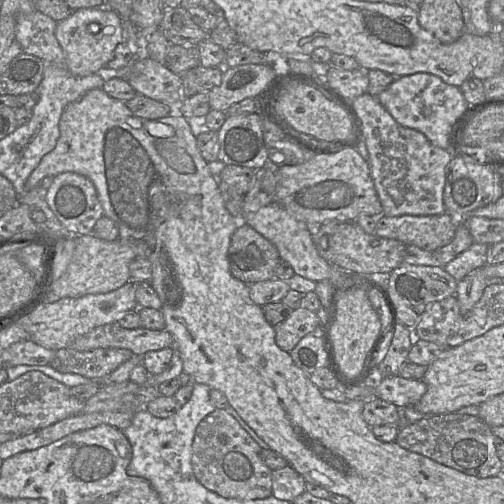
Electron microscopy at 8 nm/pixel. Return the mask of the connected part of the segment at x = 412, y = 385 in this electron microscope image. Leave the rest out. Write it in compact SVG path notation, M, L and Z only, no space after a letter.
M401 376L385 377L375 389L377 397L395 404L398 408L414 406L425 394L423 380L406 379Z

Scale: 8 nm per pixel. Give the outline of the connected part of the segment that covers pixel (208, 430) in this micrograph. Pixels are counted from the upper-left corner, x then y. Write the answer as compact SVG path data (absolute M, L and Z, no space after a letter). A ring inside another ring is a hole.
M216 408L197 425L191 463L196 479L224 498L263 499L272 495L272 470L260 457L262 448L225 409Z

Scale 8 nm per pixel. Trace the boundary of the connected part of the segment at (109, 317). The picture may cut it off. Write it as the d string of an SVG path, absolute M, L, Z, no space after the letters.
M128 281L120 288L103 293L88 294L79 298L62 298L53 303L44 302L13 324L19 323L27 333L27 340L53 350L69 348L70 343L96 327L114 323L127 311L138 309L136 289L138 284Z

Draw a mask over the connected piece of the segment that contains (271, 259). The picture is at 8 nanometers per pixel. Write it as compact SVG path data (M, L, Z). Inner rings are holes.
M240 222L231 236L228 258L232 275L248 285L273 279L275 269L282 261L274 244Z

